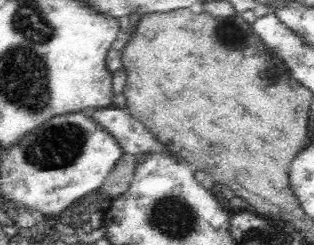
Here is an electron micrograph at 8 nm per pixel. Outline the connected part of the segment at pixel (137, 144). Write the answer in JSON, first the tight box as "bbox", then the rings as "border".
{"bbox":[79,108,167,156],"border":[[[83,108],[79,110],[79,114],[87,116],[93,124],[97,124],[97,128],[109,134],[115,142],[119,142],[125,154],[137,156],[139,152],[147,150],[167,150],[153,138],[153,134],[145,130],[145,126],[127,108]]]}

